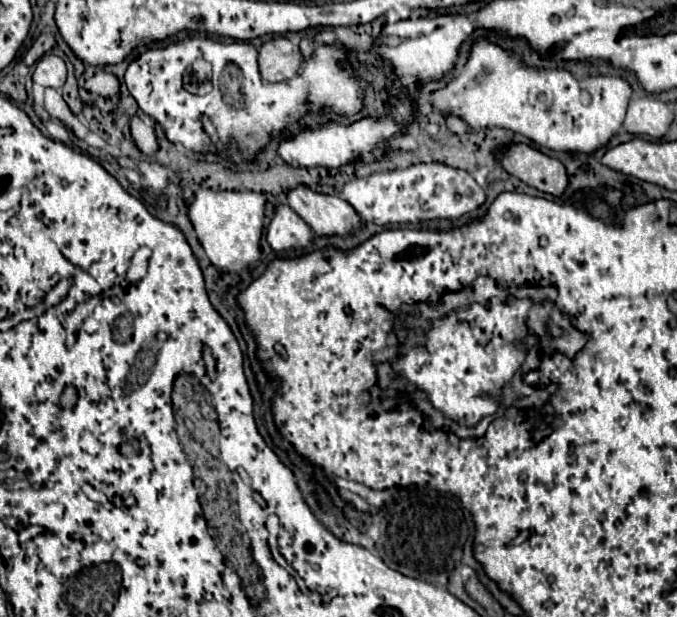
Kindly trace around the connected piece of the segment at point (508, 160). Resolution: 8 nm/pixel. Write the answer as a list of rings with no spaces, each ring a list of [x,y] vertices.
[[[519,143],[505,149],[501,155],[501,165],[513,177],[553,197],[563,197],[567,191],[569,179],[563,163],[539,153],[529,145]]]

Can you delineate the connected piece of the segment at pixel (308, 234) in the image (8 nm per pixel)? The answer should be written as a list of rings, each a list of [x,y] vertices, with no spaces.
[[[281,205],[267,229],[267,241],[277,253],[307,249],[313,245],[313,231],[289,205]]]

